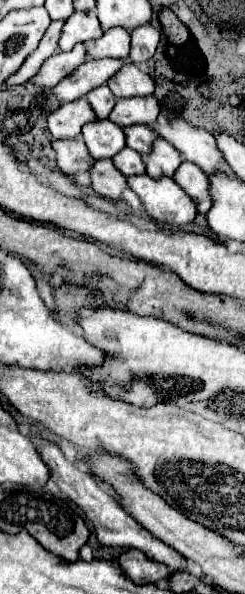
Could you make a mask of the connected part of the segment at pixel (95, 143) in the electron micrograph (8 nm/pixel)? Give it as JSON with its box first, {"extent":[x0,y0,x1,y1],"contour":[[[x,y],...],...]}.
{"extent":[82,120,126,160],"contour":[[[96,120],[82,128],[84,142],[88,146],[88,152],[100,160],[100,158],[114,158],[122,148],[126,148],[126,136],[120,126],[112,124],[110,120]]]}

